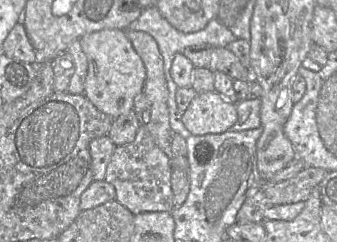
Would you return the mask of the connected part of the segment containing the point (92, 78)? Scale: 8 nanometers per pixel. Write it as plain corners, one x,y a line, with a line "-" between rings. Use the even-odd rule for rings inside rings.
103,29
87,34
81,37
79,41
88,61
84,95
98,110
109,115
113,119
129,113
133,109
135,98
143,89
146,79
146,69
142,59
126,36
125,30

